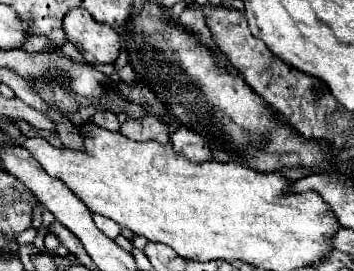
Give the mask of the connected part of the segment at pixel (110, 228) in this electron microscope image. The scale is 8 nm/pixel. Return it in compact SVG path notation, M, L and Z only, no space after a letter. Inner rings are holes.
M95 215L95 225L97 225L97 229L101 229L109 239L115 239L115 237L121 233L119 225L117 225L115 221L103 217L103 215Z

